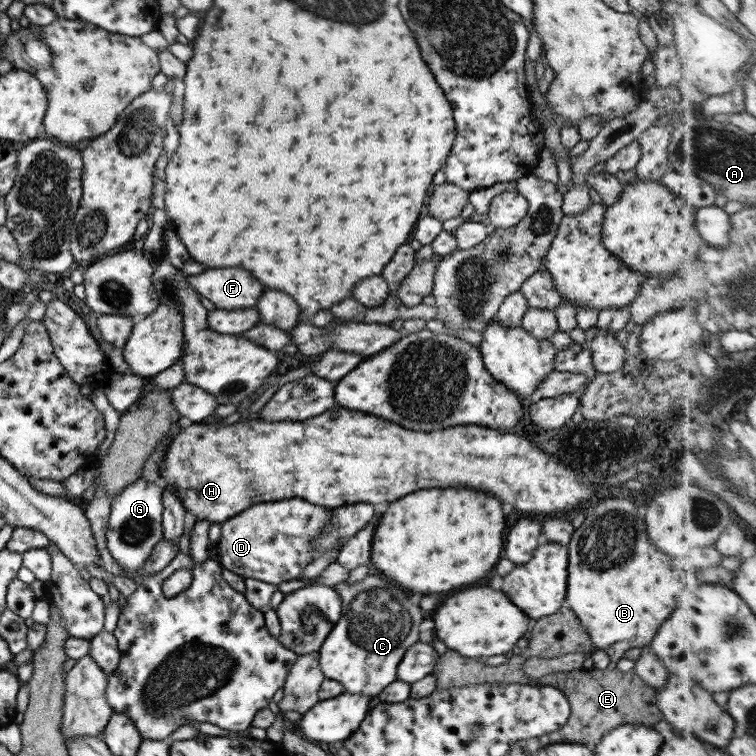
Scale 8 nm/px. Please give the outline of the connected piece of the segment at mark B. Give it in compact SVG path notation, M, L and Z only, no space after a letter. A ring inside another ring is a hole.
M620 498L599 499L590 506L588 514L590 514L590 516L587 516L584 520L584 524L574 532L574 536L571 536L571 541L568 544L569 557L567 569L569 573L566 600L580 624L587 630L587 635L591 638L595 649L606 651L612 660L618 662L626 650L649 645L654 636L656 636L660 625L674 612L674 609L678 607L681 600L674 600L674 596L672 596L672 588L670 588L670 578L672 578L670 560L668 560L666 554L662 554L662 552L648 540L648 536L646 536L646 526L644 526L645 520L643 517L638 516L638 508L636 508L634 502L630 502L630 500L626 499L620 500Z

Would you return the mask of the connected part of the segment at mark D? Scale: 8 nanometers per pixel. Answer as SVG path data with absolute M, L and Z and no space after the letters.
M297 497L253 504L221 523L221 537L216 545L218 561L224 569L244 579L254 578L268 584L301 578L315 556L311 540L327 526L332 511Z

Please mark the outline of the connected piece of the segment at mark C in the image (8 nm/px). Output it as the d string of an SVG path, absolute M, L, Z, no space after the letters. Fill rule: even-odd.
M380 573L370 574L365 579L353 583L349 583L347 580L340 581L333 587L341 598L341 619L334 625L320 647L320 658L318 658L320 668L325 678L341 682L345 693L376 699L382 690L399 679L397 668L400 661L406 650L419 641L419 626L424 618L422 610L418 604L412 604L410 598L396 600L396 588L400 588L400 586L396 586L394 582L390 582Z

